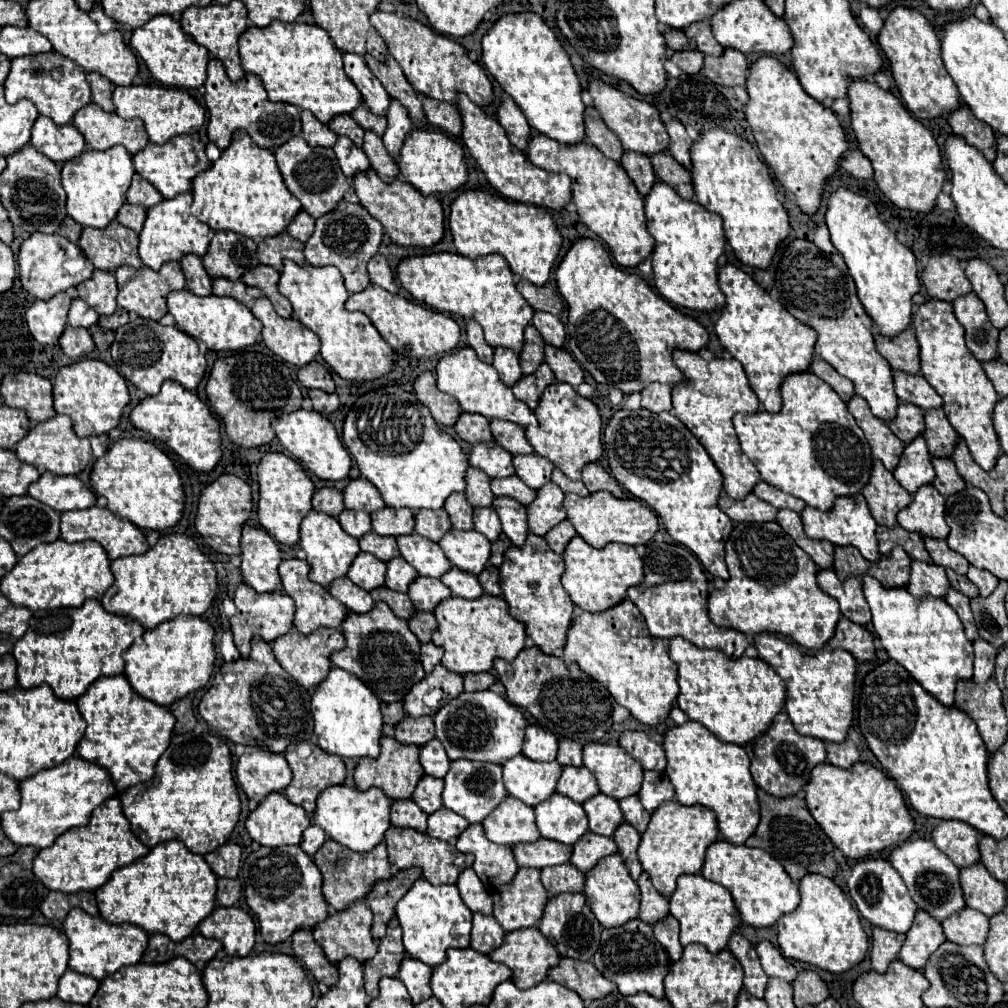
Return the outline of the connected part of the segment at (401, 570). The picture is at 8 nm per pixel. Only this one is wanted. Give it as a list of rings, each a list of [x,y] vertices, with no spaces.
[[[400,556],[392,558],[386,562],[386,588],[398,590],[398,592],[406,592],[408,584],[418,576],[418,572]]]

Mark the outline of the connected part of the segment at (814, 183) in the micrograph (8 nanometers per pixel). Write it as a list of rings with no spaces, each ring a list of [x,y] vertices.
[[[762,56],[750,66],[746,90],[750,98],[744,114],[764,162],[784,190],[796,198],[796,204],[806,214],[814,214],[824,182],[836,172],[838,160],[848,148],[836,114],[806,94],[800,80],[772,56]]]

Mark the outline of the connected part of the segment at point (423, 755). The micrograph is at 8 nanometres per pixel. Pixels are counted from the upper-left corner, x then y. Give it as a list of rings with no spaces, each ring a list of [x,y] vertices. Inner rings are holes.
[[[434,738],[428,744],[420,746],[420,764],[428,776],[436,776],[436,778],[446,776],[448,766],[450,766],[450,758],[444,752],[444,746],[440,744],[440,740]]]

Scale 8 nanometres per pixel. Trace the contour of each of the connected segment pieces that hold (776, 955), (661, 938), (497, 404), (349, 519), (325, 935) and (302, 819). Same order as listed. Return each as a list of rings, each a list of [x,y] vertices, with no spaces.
[[[762,940],[756,944],[756,952],[758,952],[758,958],[762,962],[762,968],[768,976],[776,976],[776,978],[782,978],[786,982],[792,982],[796,978],[796,966],[784,958],[780,954],[780,950],[776,946],[772,946],[770,942]]]
[[[666,916],[666,918],[658,920],[656,924],[652,924],[652,930],[654,930],[656,940],[670,954],[670,958],[678,960],[680,952],[682,952],[682,946],[680,946],[680,940],[678,940],[678,924],[676,924],[676,920],[672,916]]]
[[[464,346],[464,348],[458,348],[456,352],[444,354],[438,360],[436,376],[438,376],[438,388],[442,392],[454,396],[464,412],[476,412],[476,414],[486,416],[488,420],[492,420],[492,418],[510,420],[510,422],[516,422],[520,426],[536,424],[534,412],[522,400],[518,400],[512,394],[510,386],[506,386],[498,378],[498,372],[494,370],[494,366],[492,364],[484,364],[470,346]]]
[[[344,510],[338,516],[338,522],[342,526],[344,532],[348,532],[354,538],[360,538],[364,534],[370,532],[370,514],[368,512],[360,512],[360,510]]]
[[[354,900],[346,910],[342,912],[334,912],[330,914],[326,920],[318,922],[312,930],[316,944],[320,944],[320,948],[324,950],[326,958],[336,964],[338,960],[342,960],[344,956],[352,956],[358,962],[368,960],[376,954],[378,944],[374,942],[372,934],[370,934],[370,926],[372,926],[372,912],[370,908],[364,904],[364,900]]]
[[[270,792],[246,818],[246,830],[262,846],[300,844],[302,832],[310,826],[304,808],[288,802],[280,792]]]

